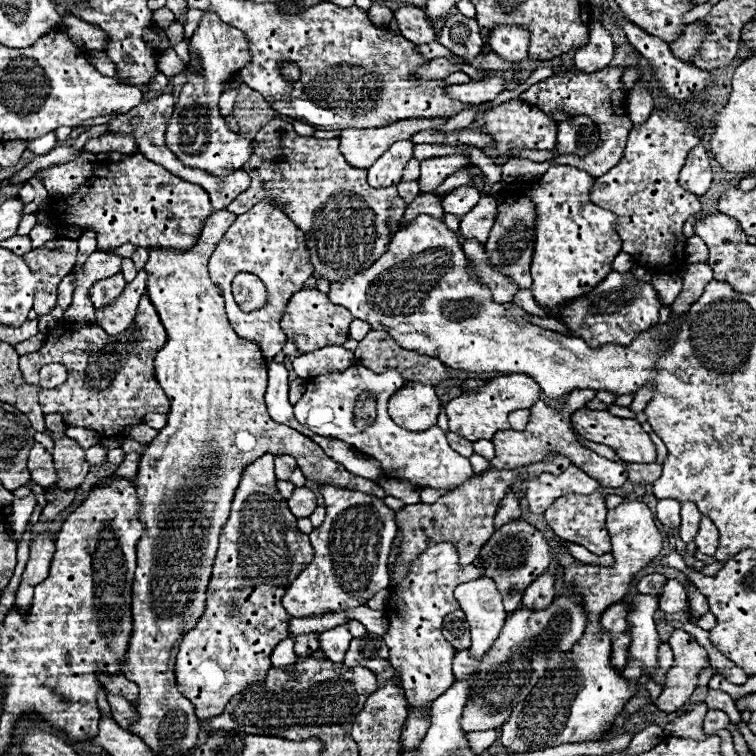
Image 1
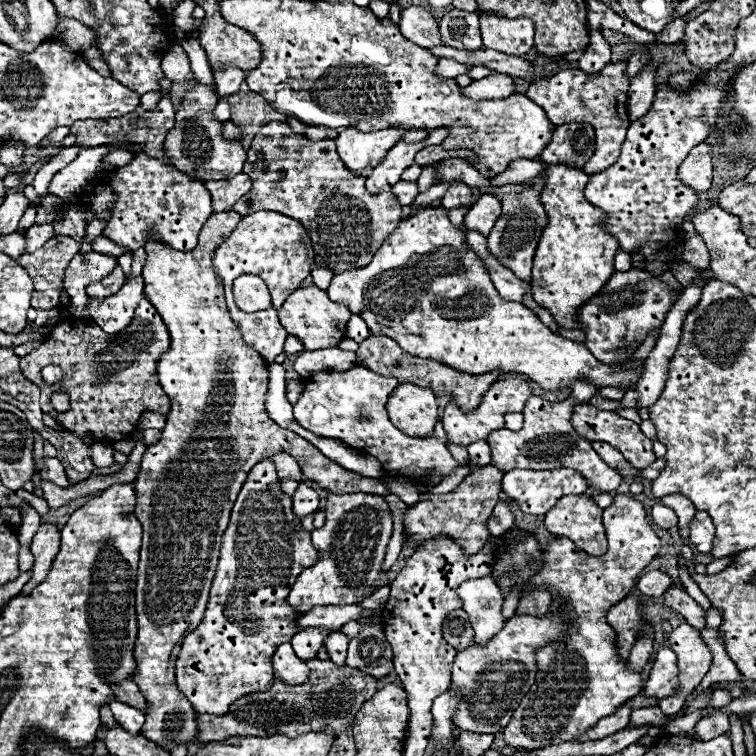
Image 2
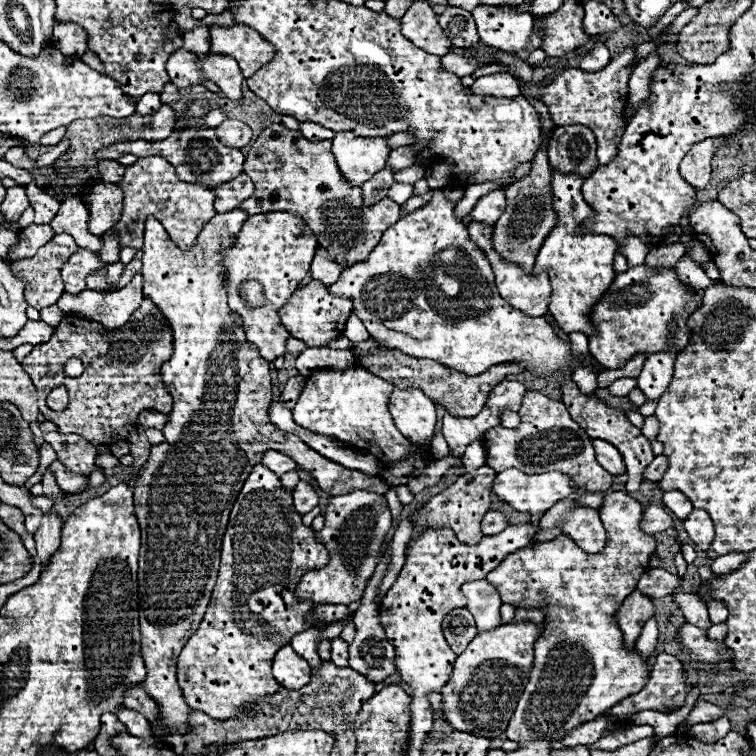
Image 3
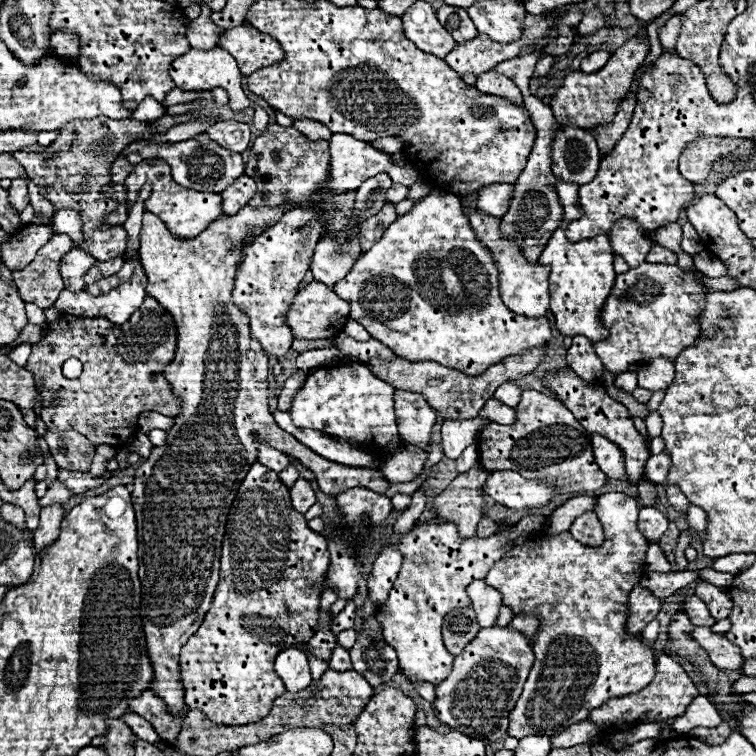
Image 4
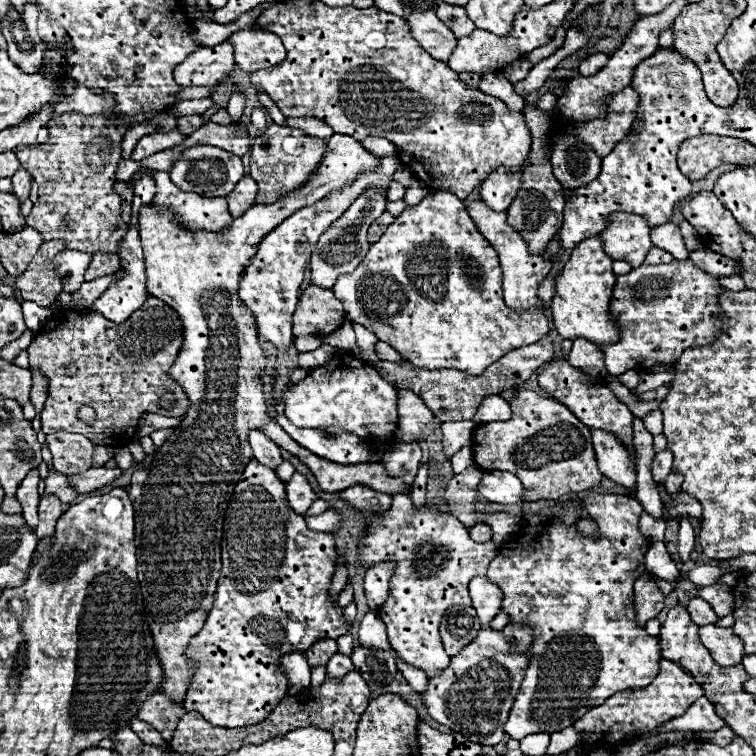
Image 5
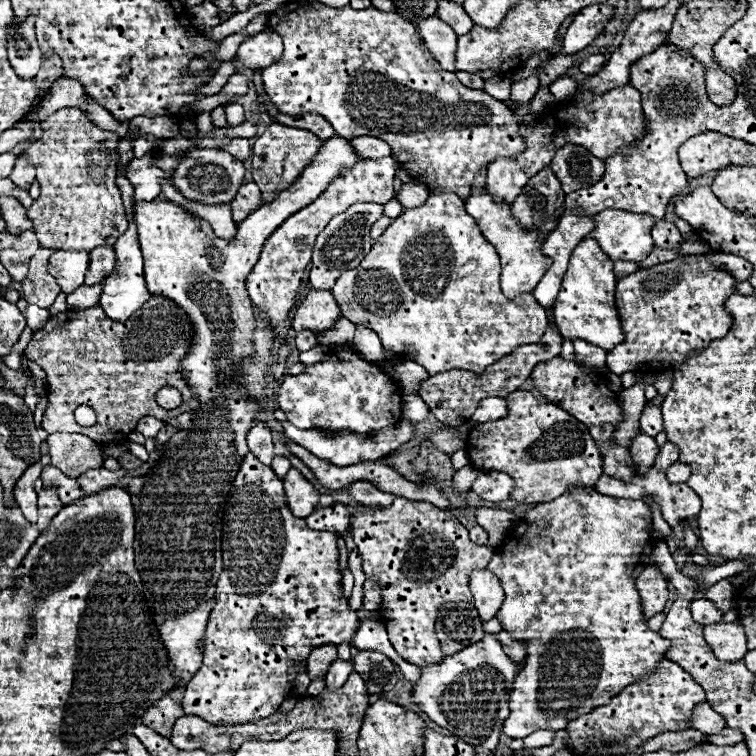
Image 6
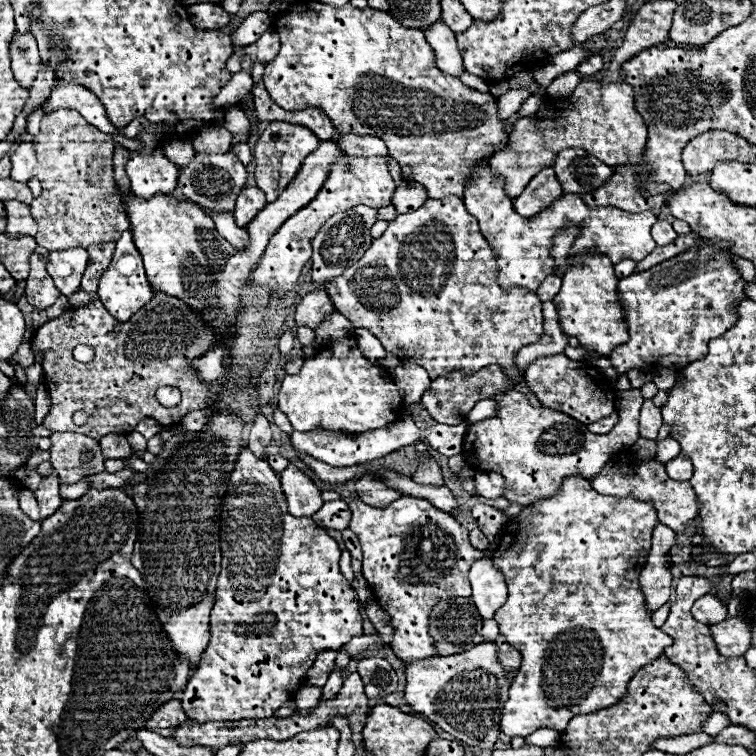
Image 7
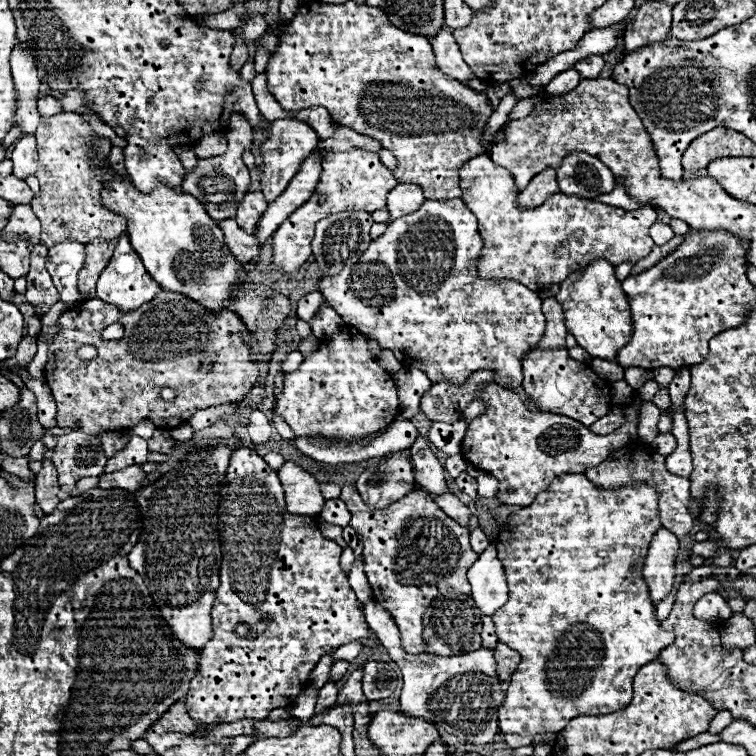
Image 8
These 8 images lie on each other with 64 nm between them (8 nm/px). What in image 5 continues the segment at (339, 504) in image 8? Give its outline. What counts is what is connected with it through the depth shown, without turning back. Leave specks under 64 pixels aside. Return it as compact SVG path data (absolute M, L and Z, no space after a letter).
M326 510L320 516L306 518L306 524L308 524L310 530L316 530L316 532L332 532L332 530L340 528L340 514L332 512L332 510Z

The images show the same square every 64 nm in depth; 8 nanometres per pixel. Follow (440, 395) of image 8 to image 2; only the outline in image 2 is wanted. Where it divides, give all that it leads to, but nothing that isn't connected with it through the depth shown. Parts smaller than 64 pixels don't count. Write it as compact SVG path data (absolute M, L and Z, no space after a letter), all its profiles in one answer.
M370 334L362 344L360 348L356 350L356 364L358 366L364 366L376 374L382 374L382 376L396 376L400 384L416 384L416 386L428 386L430 390L434 390L434 394L440 394L440 392L448 392L450 400L452 402L458 402L458 406L462 410L472 410L474 406L478 406L482 394L492 386L492 382L496 382L500 378L500 370L492 370L488 374L482 374L482 376L470 376L470 374L464 374L464 372L458 372L454 368L448 368L436 360L428 360L428 358L416 358L416 356L410 356L406 354L404 350L400 350L400 346L388 338L388 336L382 336L382 334Z

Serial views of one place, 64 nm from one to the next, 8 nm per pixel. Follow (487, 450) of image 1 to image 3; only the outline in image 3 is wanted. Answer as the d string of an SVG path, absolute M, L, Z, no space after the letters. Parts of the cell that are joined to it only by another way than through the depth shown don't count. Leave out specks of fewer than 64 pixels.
M472 442L472 446L468 446L464 456L462 456L462 466L466 470L476 470L476 468L486 464L486 456L488 454L486 454L484 444L482 442Z

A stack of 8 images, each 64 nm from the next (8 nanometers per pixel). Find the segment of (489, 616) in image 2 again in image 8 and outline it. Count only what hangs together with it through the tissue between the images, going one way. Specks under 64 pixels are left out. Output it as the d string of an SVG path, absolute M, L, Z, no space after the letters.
M490 544L468 570L472 598L484 616L492 616L508 600L504 568L496 556L496 546Z

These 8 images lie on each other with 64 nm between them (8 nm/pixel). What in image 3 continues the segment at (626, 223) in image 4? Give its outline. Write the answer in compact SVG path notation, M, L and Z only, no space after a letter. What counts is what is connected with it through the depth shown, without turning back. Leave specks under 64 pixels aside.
M628 236L624 244L618 244L618 248L620 248L620 254L624 254L628 258L630 266L642 266L646 262L648 248L638 238Z

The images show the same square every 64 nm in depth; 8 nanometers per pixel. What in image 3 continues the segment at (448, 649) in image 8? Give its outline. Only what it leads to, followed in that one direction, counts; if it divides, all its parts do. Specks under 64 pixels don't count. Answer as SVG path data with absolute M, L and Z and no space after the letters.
M456 608L450 614L446 614L442 624L446 642L456 654L462 654L466 646L472 642L472 638L478 634L474 626L474 618L466 608Z

